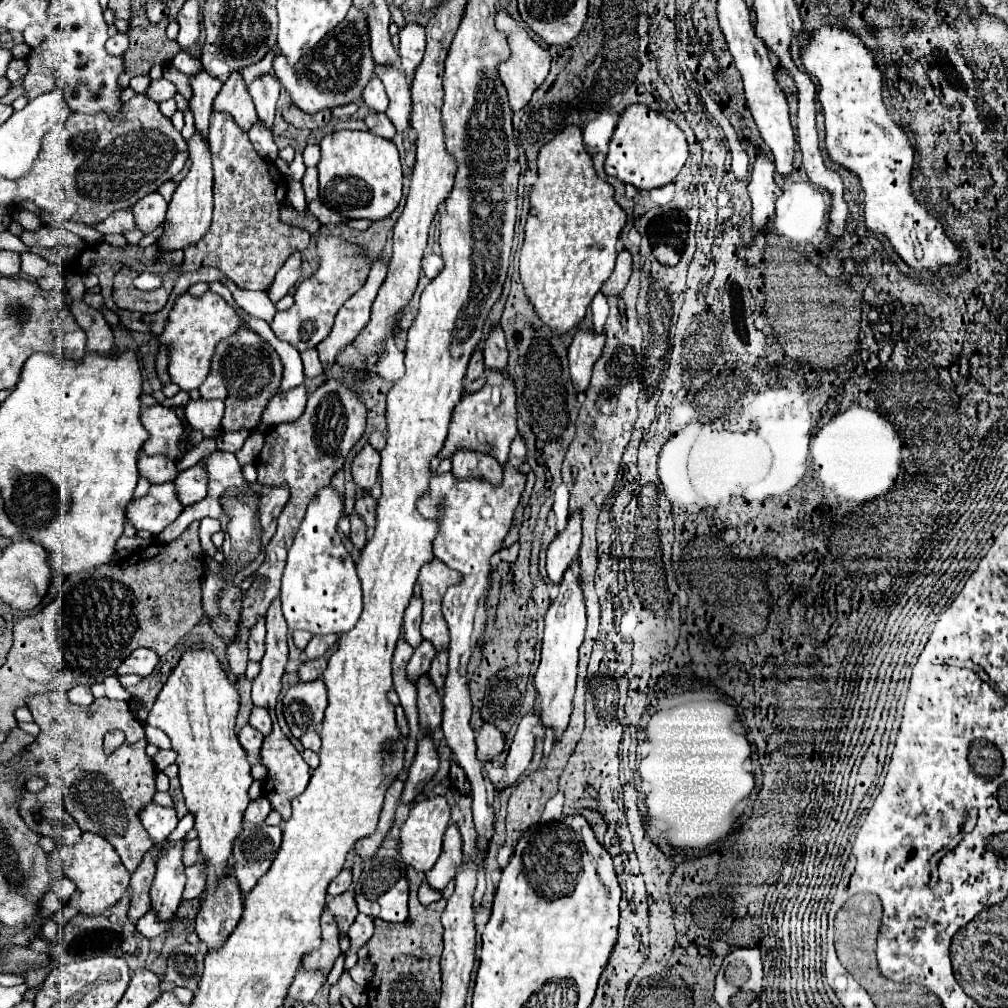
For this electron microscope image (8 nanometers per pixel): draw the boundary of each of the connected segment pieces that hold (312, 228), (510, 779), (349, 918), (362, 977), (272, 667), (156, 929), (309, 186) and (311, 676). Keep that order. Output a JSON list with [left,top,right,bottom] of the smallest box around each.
[[280,202,322,234],[494,714,540,792],[328,888,358,936],[350,958,374,986],[252,598,288,708],[136,912,174,938],[302,168,318,204],[298,658,326,682]]

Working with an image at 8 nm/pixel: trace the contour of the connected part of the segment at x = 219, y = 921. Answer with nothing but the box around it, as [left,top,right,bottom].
[196,874,242,948]

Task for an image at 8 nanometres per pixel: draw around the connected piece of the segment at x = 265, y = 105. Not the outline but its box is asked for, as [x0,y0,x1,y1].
[248,74,280,128]

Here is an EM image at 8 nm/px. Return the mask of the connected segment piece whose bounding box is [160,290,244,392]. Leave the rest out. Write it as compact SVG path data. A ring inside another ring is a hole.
M206 292L202 298L192 298L190 294L182 294L166 322L166 328L160 336L162 342L170 344L170 378L174 384L180 386L180 390L194 390L200 388L200 384L206 380L208 370L210 370L210 360L216 348L216 342L232 336L244 320L236 314L236 310L220 296L214 292Z

